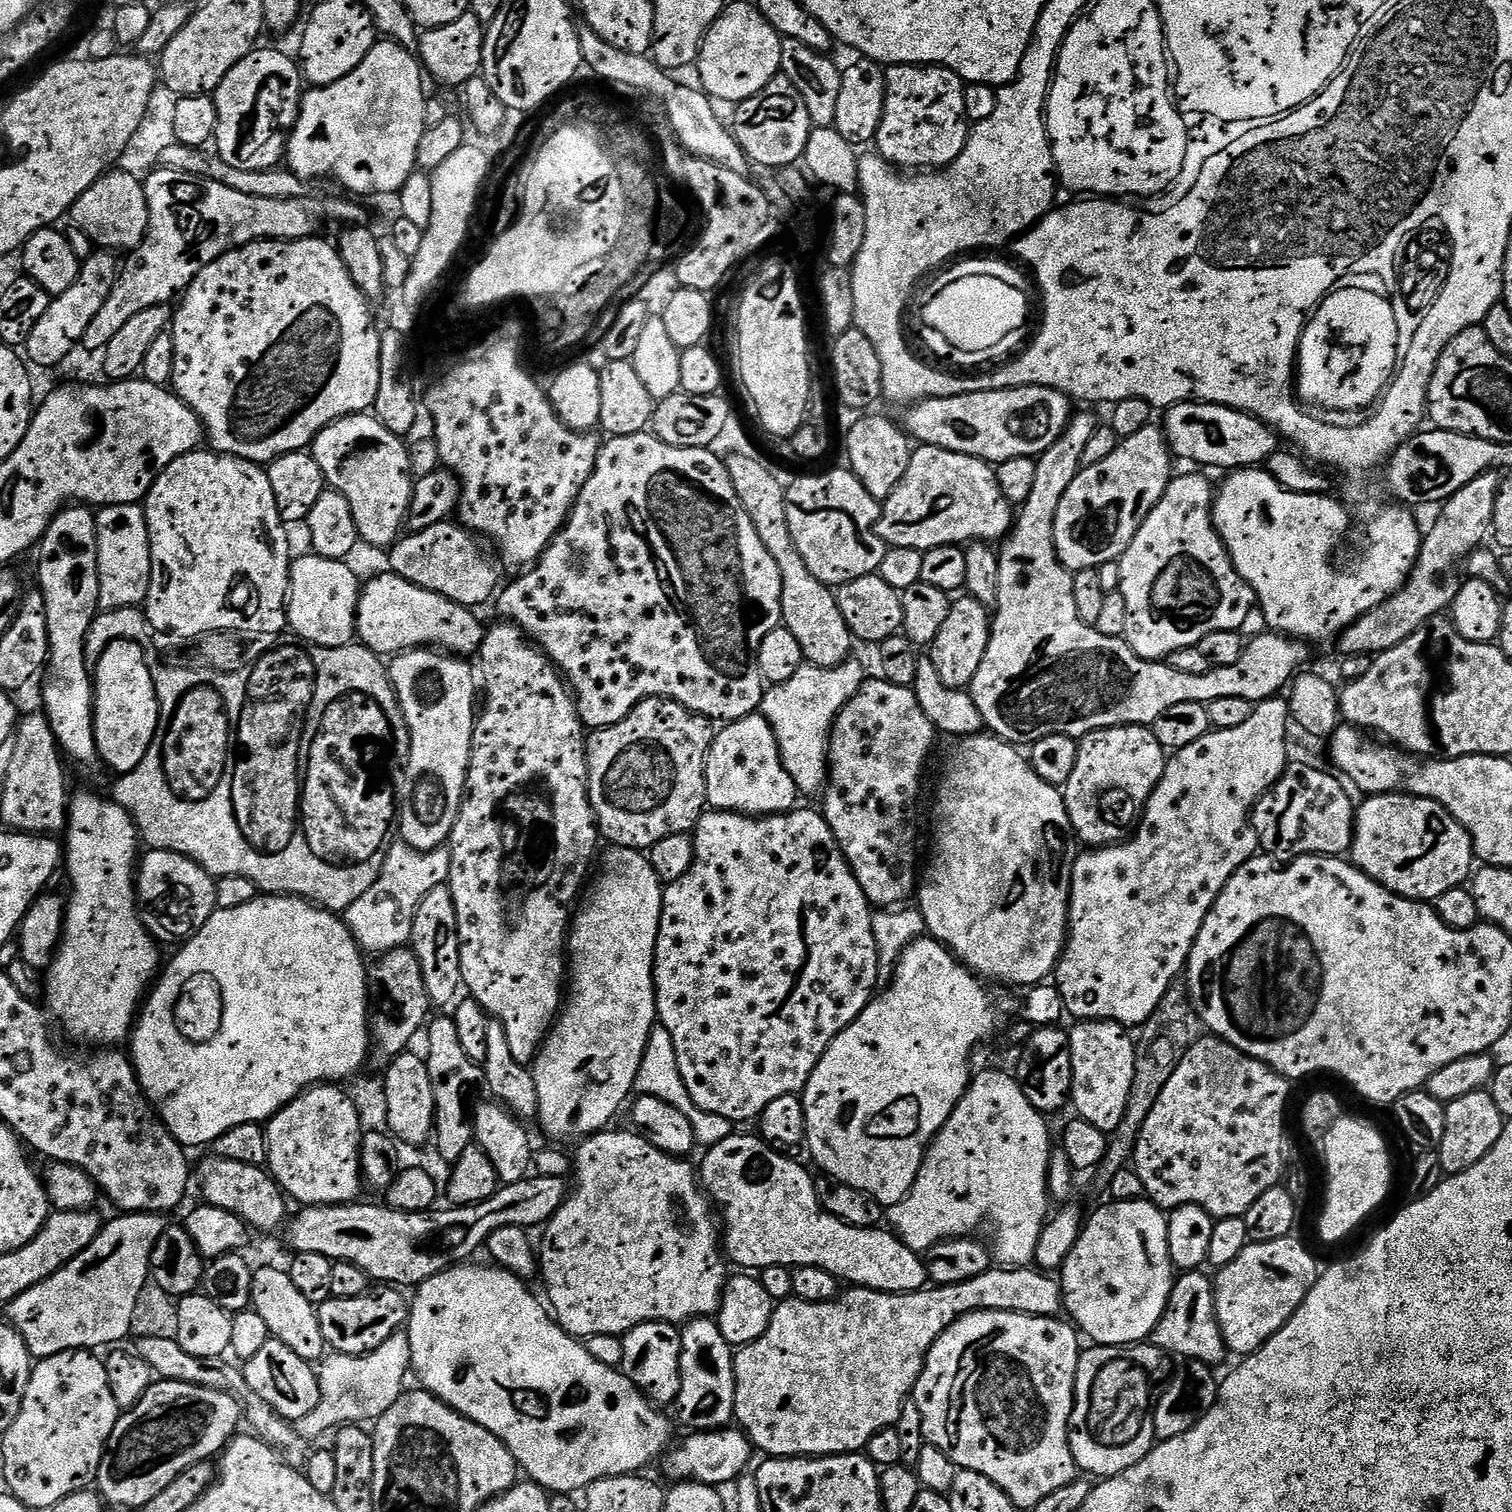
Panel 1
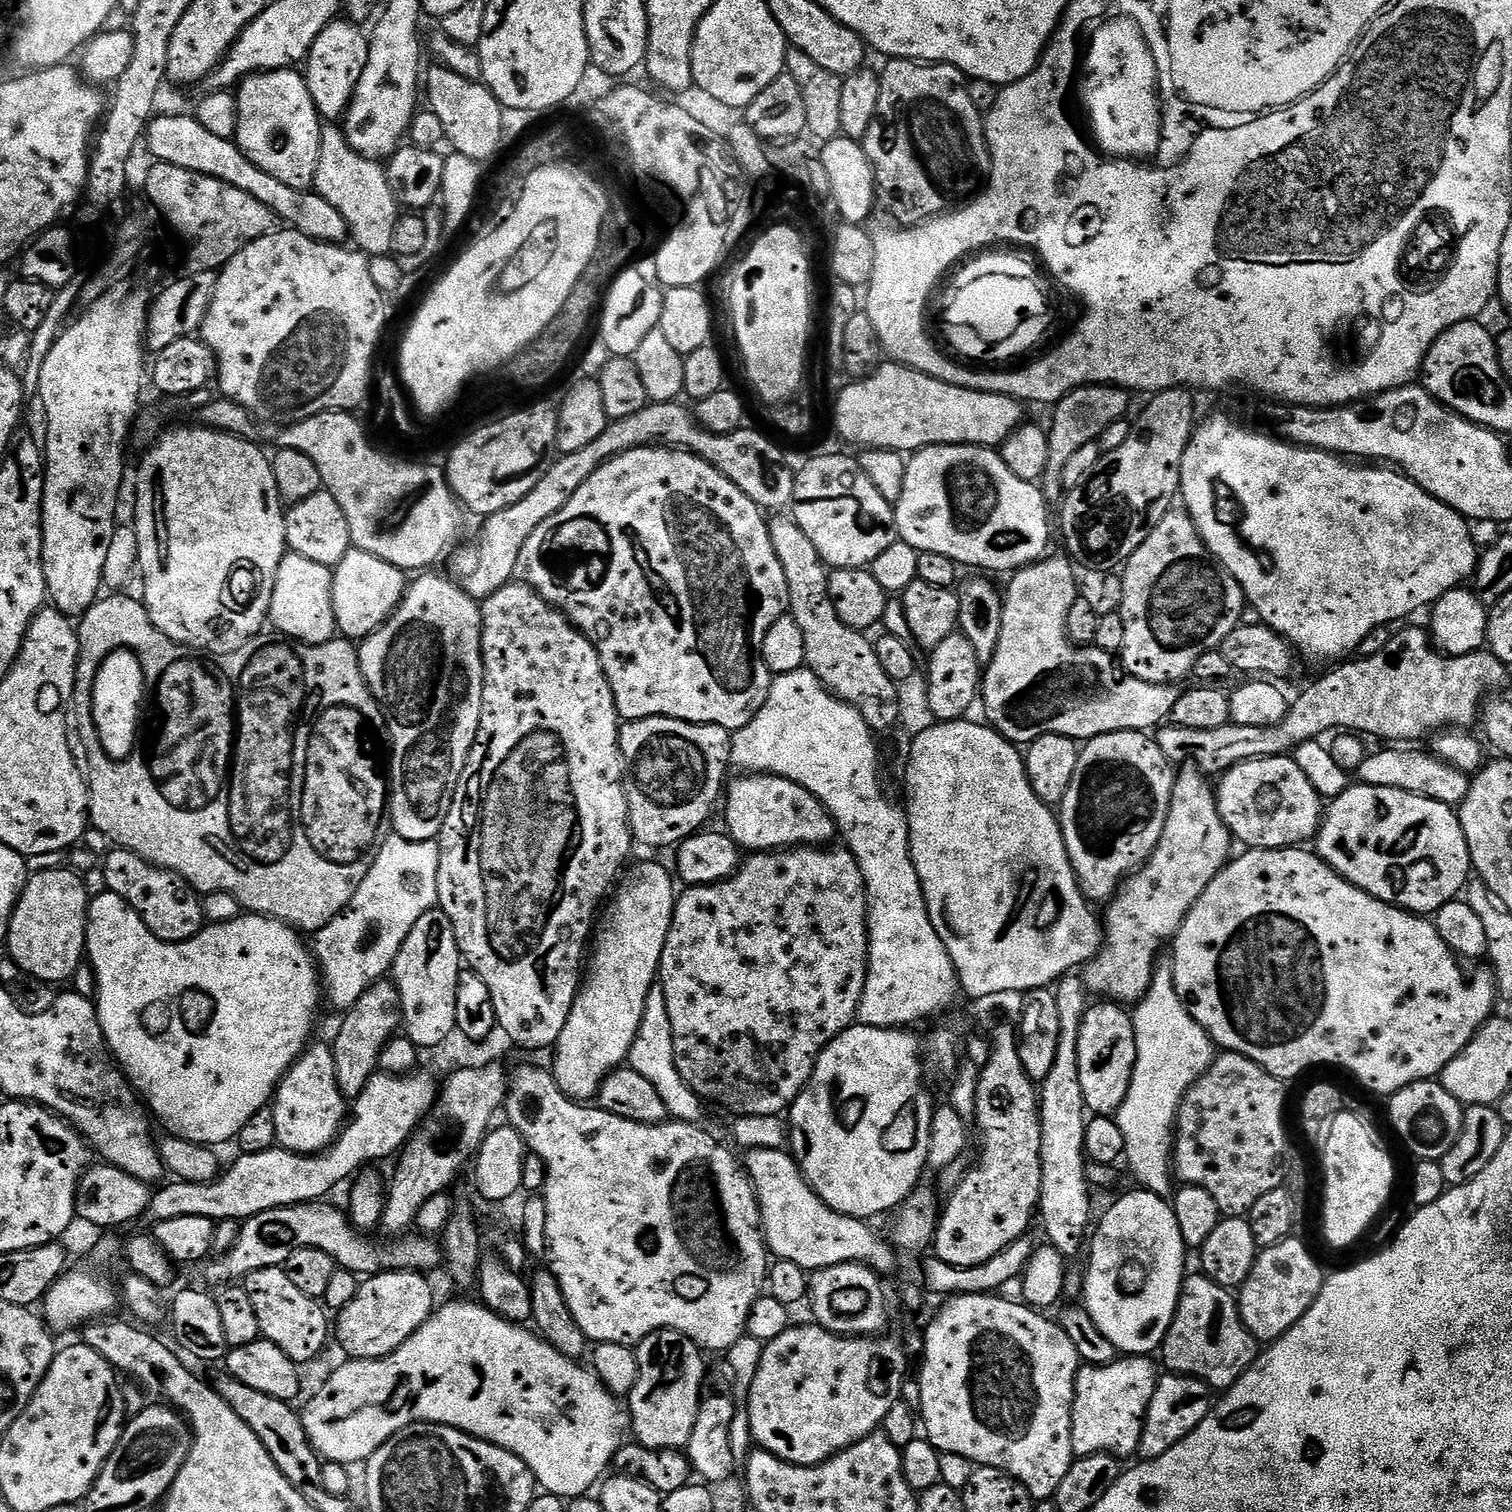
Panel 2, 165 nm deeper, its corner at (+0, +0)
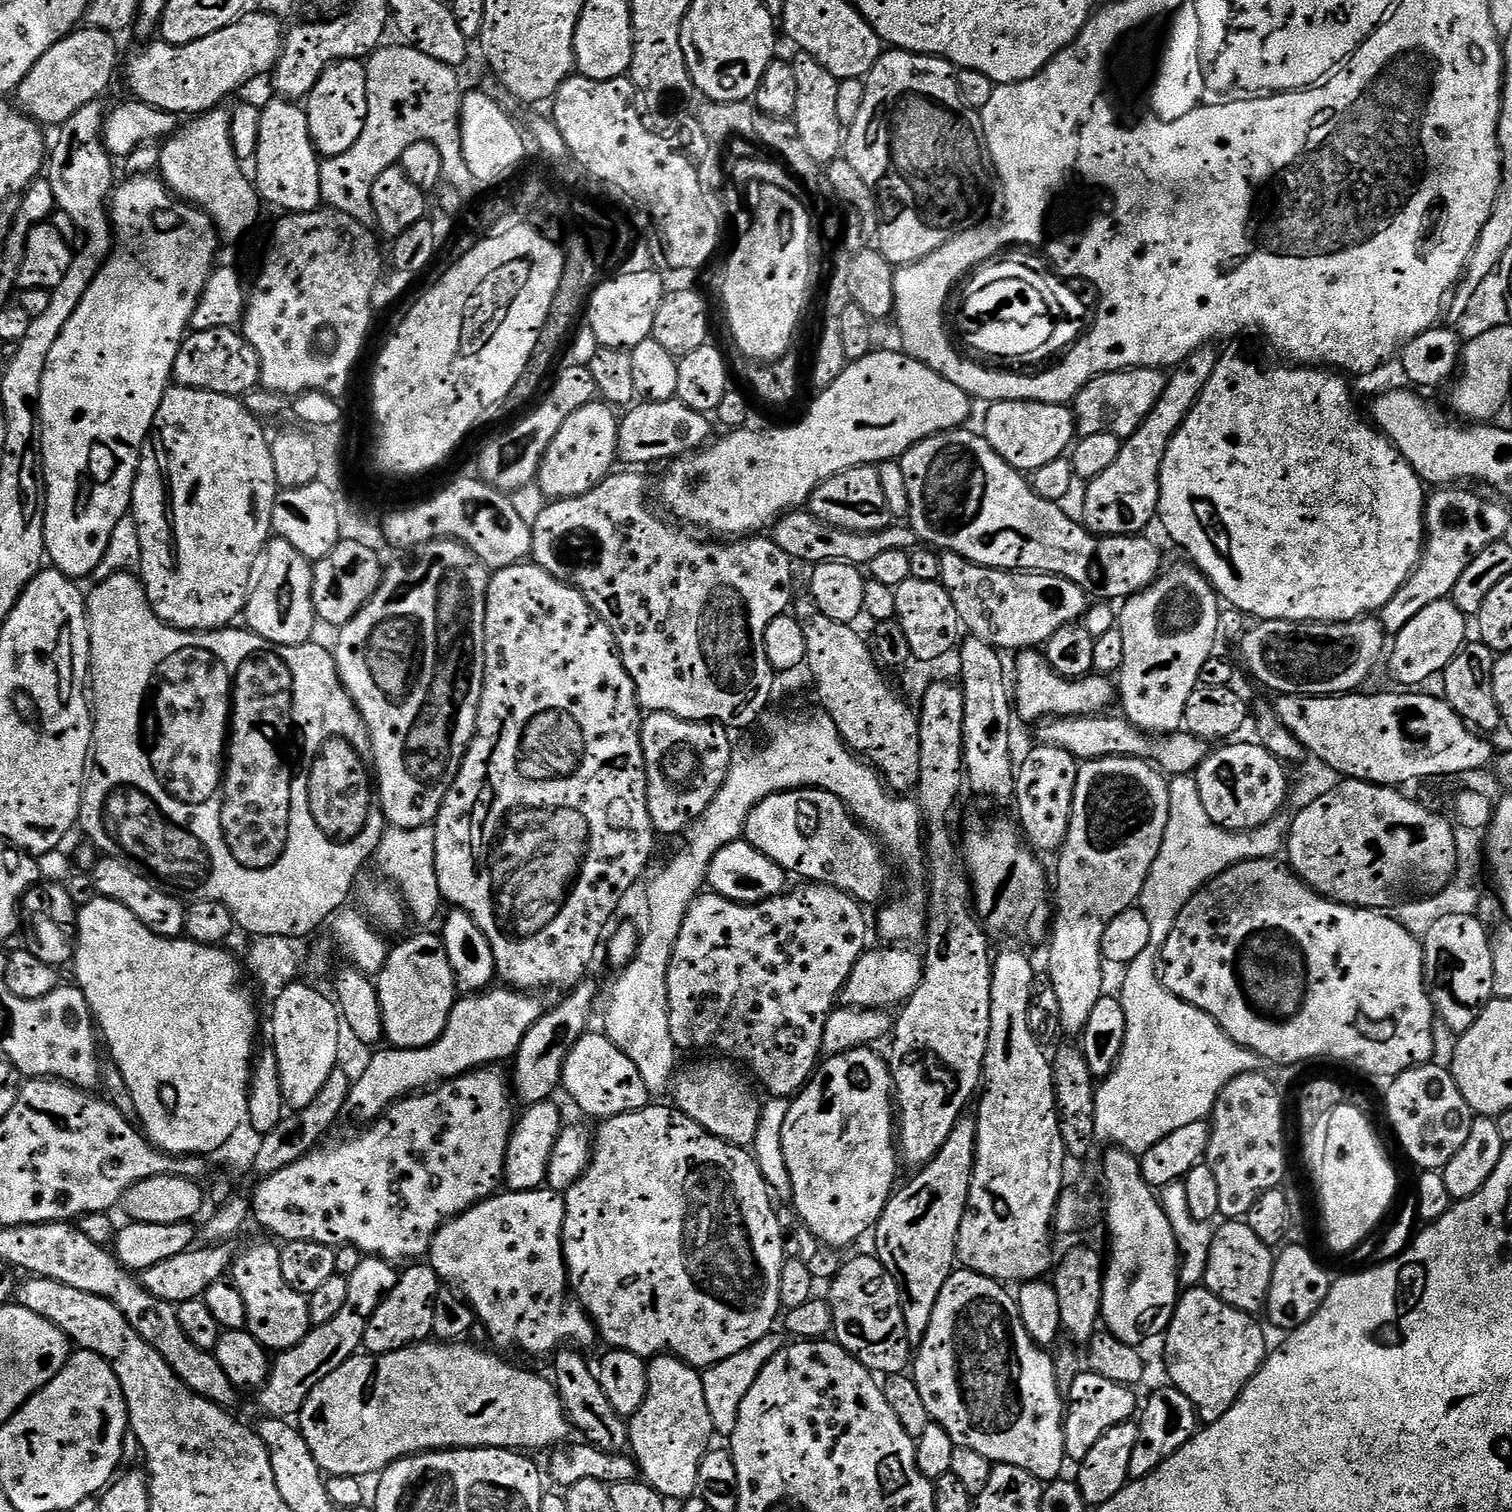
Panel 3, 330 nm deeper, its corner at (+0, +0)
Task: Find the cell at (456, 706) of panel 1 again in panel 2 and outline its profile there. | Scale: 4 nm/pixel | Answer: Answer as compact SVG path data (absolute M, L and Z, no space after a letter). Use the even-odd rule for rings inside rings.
M428 570L417 575L416 581L409 583L404 590L404 599L392 612L392 617L376 632L365 636L359 645L360 665L368 689L374 694L384 712L388 723L390 737L390 828L393 833L400 835L410 842L435 840L440 835L446 822L446 814L452 805L456 787L460 781L462 770L466 766L466 758L474 746L474 738L478 734L480 715L482 714L482 690L484 689L484 655L482 654L482 614L480 604L470 594L466 594L455 579L435 576L435 571Z

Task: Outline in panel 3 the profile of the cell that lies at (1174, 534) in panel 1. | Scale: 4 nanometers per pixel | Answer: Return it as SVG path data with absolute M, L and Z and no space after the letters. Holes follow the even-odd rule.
M1188 562L1183 563L1174 565L1169 572L1168 569L1161 571L1156 581L1150 587L1139 592L1136 596L1127 597L1122 604L1124 609L1121 607L1118 612L1118 627L1126 646L1126 658L1122 662L1118 673L1118 704L1124 707L1122 709L1124 719L1129 720L1131 724L1138 726L1143 732L1149 734L1167 734L1169 732L1181 731L1184 723L1186 702L1190 702L1190 694L1194 694L1194 690L1200 684L1202 666L1206 666L1208 659L1217 651L1216 635L1220 632L1220 604L1222 605L1222 597L1213 584L1208 581L1208 577L1199 568Z

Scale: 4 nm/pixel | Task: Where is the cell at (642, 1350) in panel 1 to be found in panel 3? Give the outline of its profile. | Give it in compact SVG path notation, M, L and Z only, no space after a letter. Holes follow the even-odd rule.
M671 1354L653 1356L647 1361L647 1365L646 1398L640 1409L627 1421L630 1452L643 1483L650 1485L655 1492L659 1492L669 1501L684 1502L688 1497L697 1495L698 1466L702 1466L702 1458L710 1451L712 1436L714 1437L710 1406L706 1406L704 1378L692 1365Z

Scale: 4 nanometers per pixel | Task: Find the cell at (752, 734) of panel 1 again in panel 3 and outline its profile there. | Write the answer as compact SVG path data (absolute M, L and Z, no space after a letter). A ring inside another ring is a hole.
M823 788L775 792L762 798L762 802L758 802L754 810L750 810L750 818L744 824L743 839L747 840L750 846L754 846L754 850L766 854L766 858L770 858L779 868L784 869L785 873L792 875L793 872L794 875L801 876L801 881L804 882L829 884L831 888L850 894L865 906L876 903L879 905L889 895L885 849L837 796L824 791Z

